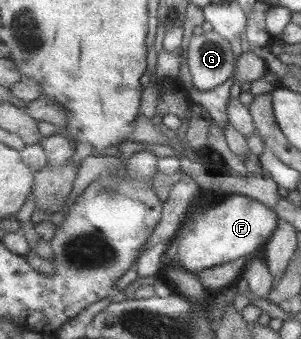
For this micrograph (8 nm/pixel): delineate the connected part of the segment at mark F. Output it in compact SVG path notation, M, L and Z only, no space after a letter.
M243 194L226 195L222 201L201 214L188 234L176 239L178 242L176 258L188 272L199 275L202 270L249 256L256 248L265 246L276 232L278 221L274 209L264 206L261 202Z

